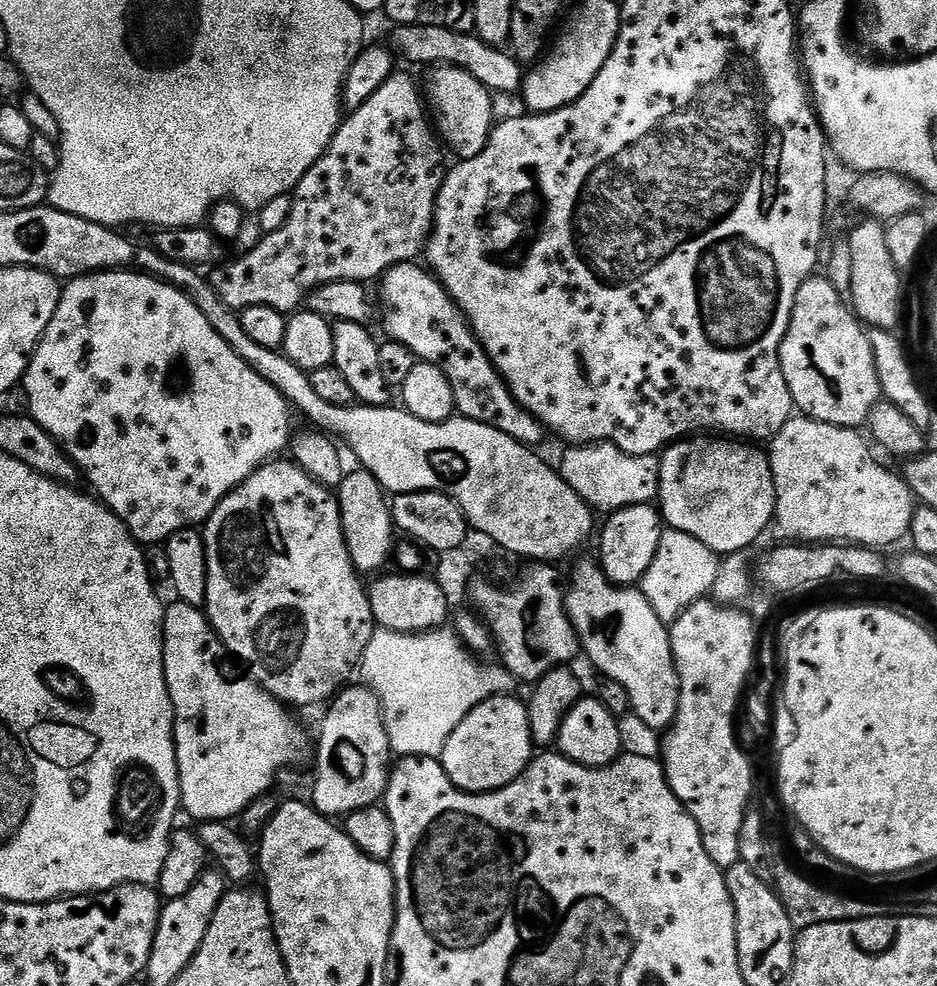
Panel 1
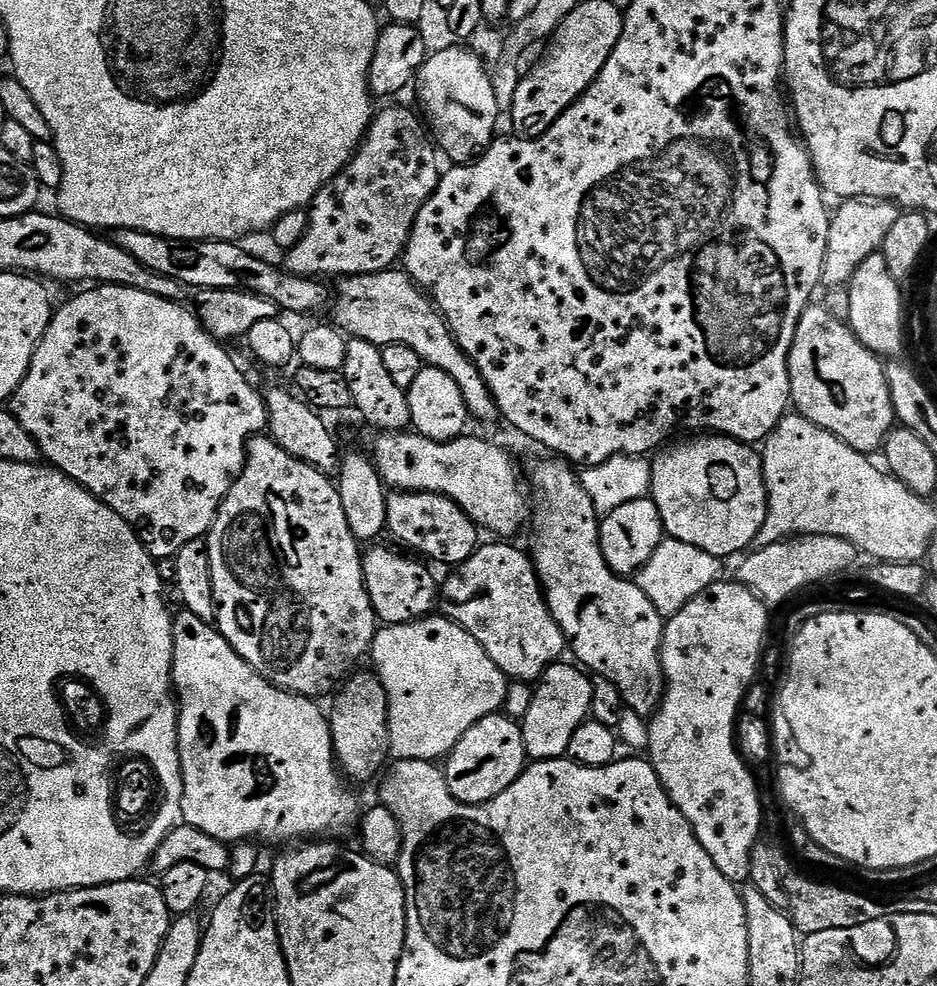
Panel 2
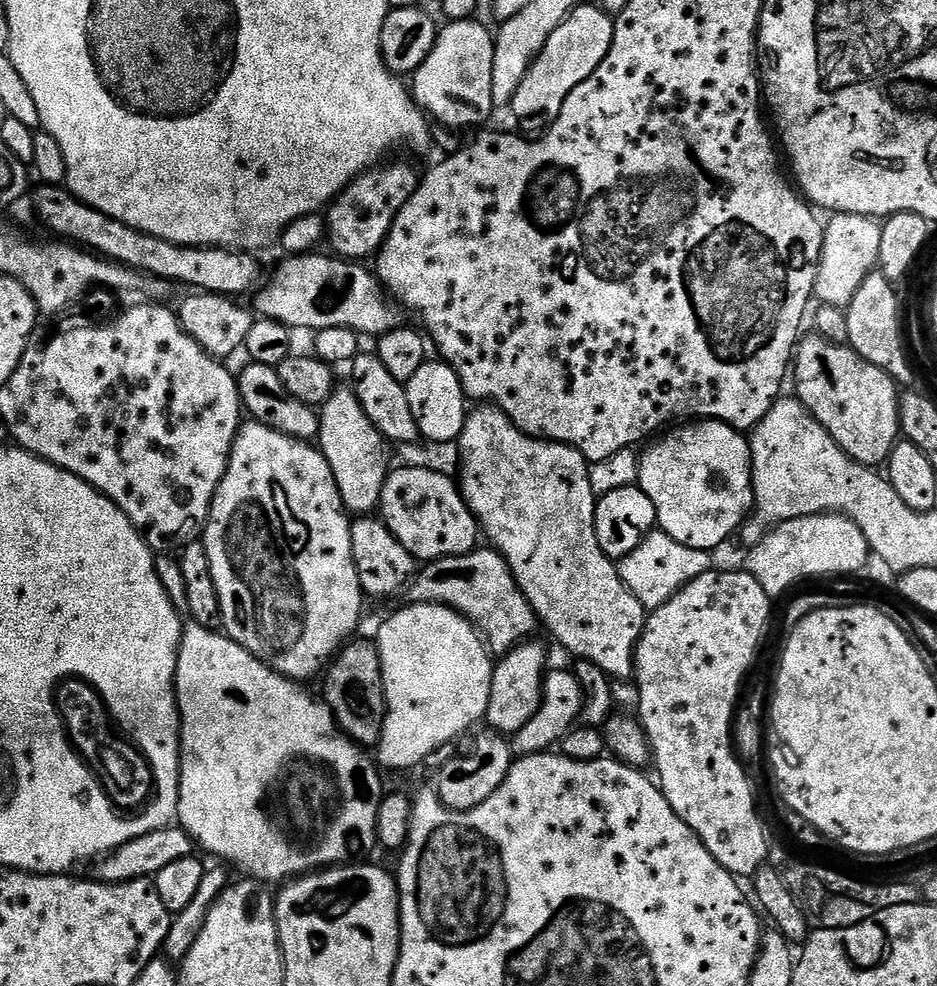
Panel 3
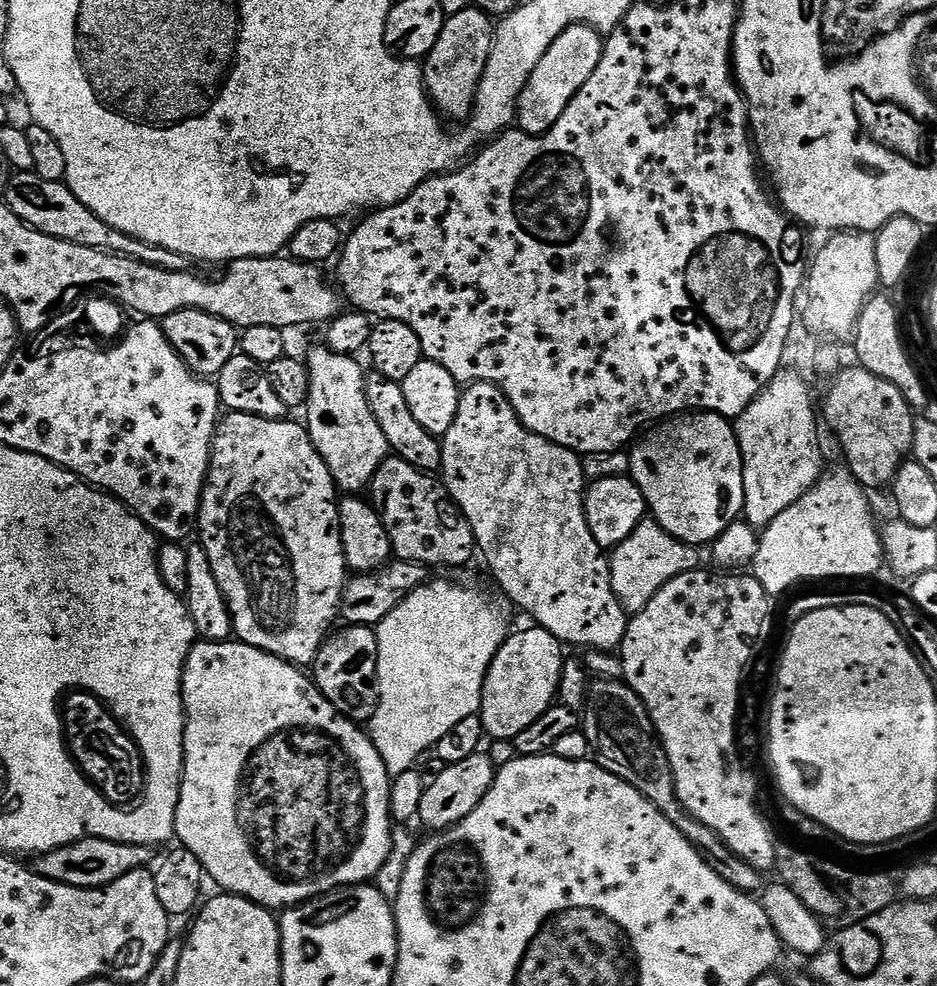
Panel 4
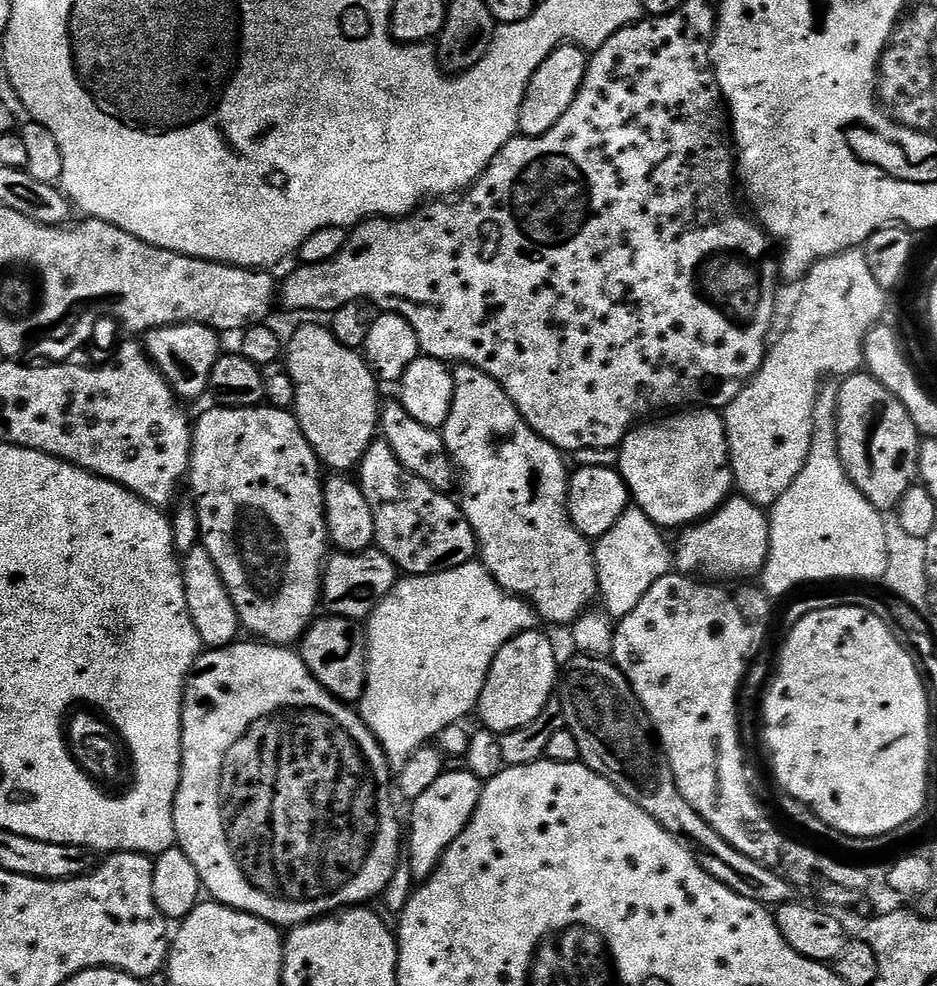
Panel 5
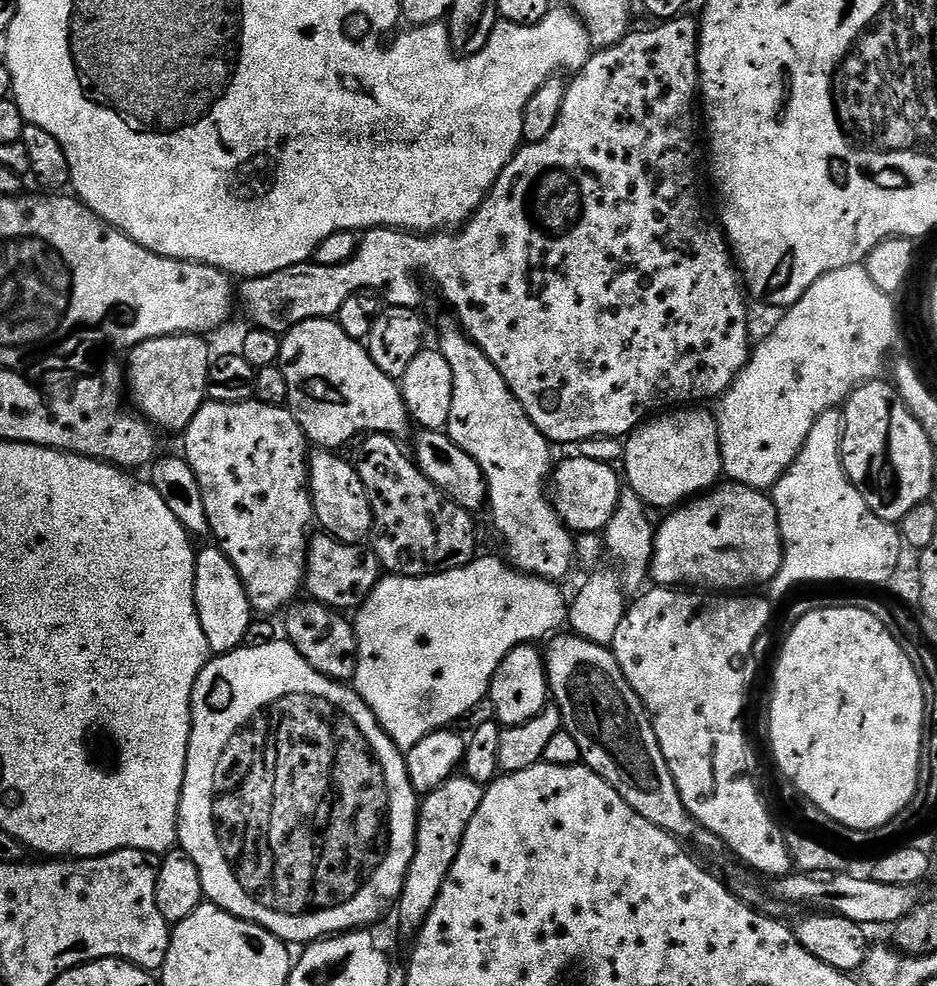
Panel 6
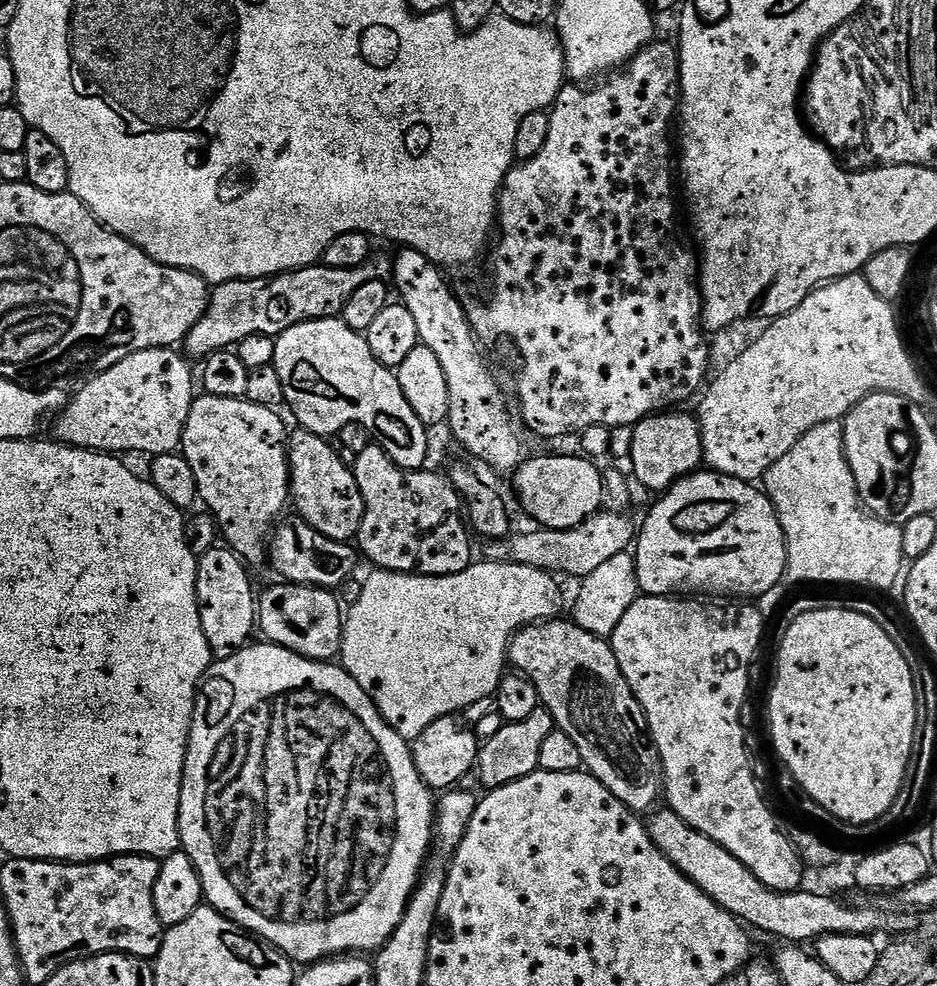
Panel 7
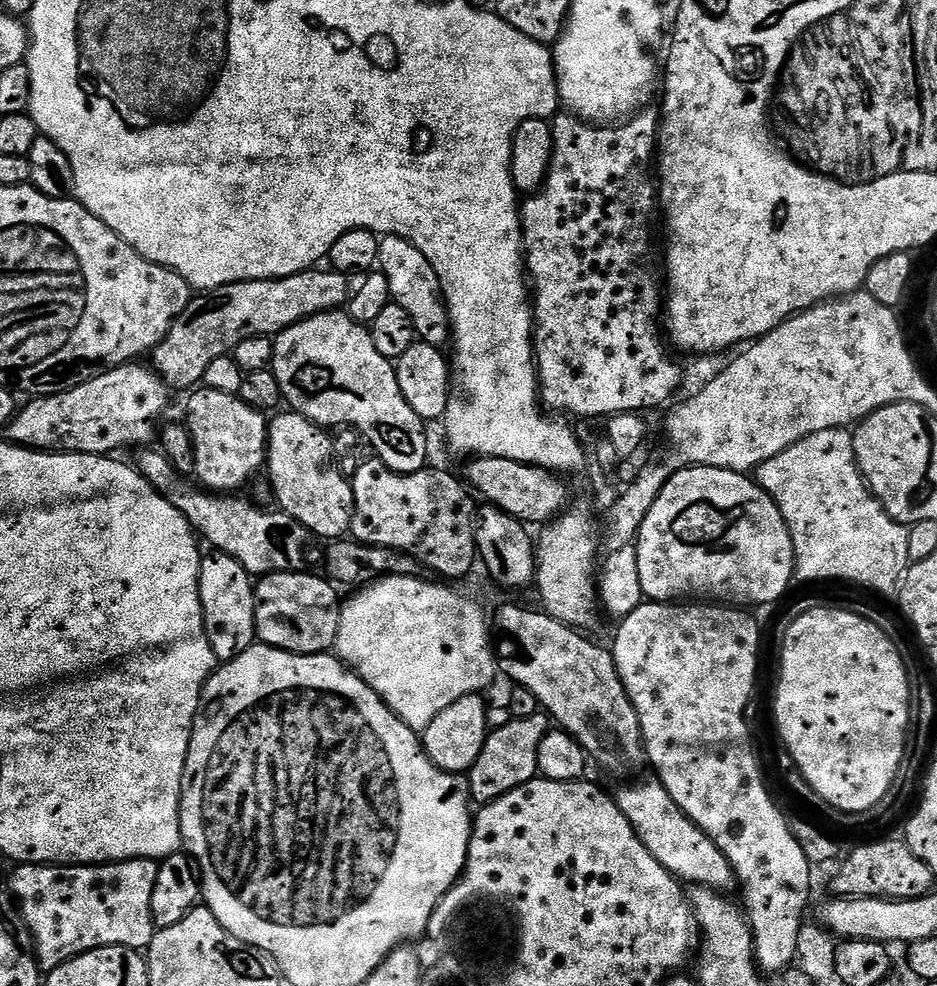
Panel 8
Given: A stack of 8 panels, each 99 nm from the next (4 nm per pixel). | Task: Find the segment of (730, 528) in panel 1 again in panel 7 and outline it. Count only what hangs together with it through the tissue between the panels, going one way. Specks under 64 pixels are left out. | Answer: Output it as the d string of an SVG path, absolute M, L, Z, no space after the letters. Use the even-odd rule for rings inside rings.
M665 410L639 420L632 428L632 455L630 472L639 477L652 494L660 494L678 480L692 475L704 460L704 443L700 422L695 415L687 416L684 410Z

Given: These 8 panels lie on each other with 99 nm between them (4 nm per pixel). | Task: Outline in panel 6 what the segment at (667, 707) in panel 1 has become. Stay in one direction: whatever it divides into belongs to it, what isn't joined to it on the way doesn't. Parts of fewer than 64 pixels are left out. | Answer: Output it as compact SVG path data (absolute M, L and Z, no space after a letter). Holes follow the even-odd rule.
M456 326L444 328L440 332L438 350L454 374L454 402L450 402L450 418L446 429L448 437L459 448L466 450L482 470L488 487L487 511L492 511L492 524L498 535L504 539L504 552L507 563L517 572L535 576L549 582L563 581L563 576L571 570L576 556L573 533L560 521L560 516L552 507L546 481L554 471L553 449L550 441L530 422L526 410L516 401L516 395L510 390L506 378L498 374L494 362L473 340Z

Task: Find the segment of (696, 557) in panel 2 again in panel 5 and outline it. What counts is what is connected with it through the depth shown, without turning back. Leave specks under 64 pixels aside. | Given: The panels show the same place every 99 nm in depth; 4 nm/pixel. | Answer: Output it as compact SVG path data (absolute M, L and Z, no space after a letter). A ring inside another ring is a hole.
M630 506L615 526L595 541L593 552L599 578L599 595L601 602L604 602L603 609L610 618L619 620L630 614L646 596L647 590L671 573L674 554L662 535L660 526L641 508Z

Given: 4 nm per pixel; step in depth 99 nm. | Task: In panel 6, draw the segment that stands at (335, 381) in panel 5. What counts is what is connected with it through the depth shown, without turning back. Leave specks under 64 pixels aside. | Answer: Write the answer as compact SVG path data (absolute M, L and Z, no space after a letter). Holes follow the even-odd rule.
M335 319L307 320L283 333L278 367L286 374L288 411L300 423L305 437L321 449L340 450L347 440L365 434L400 434L410 424L399 383L393 377L382 374L382 370L374 366L367 347L361 341L350 338Z

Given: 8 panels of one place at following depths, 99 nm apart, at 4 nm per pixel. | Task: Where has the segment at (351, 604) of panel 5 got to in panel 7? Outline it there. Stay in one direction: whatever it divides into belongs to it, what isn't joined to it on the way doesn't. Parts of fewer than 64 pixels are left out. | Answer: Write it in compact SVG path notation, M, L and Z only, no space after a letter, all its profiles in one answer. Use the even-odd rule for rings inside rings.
M296 518L293 520L293 524L277 523L270 537L270 560L272 556L273 570L281 572L284 575L281 577L289 584L311 584L313 588L339 589L339 584L346 583L351 578L352 571L356 568L357 549L351 543L331 540L322 534L318 534L302 519Z

